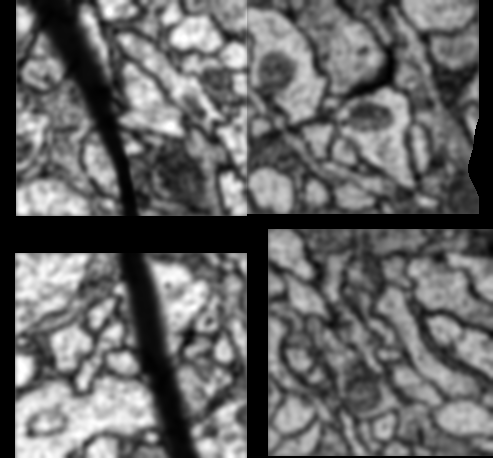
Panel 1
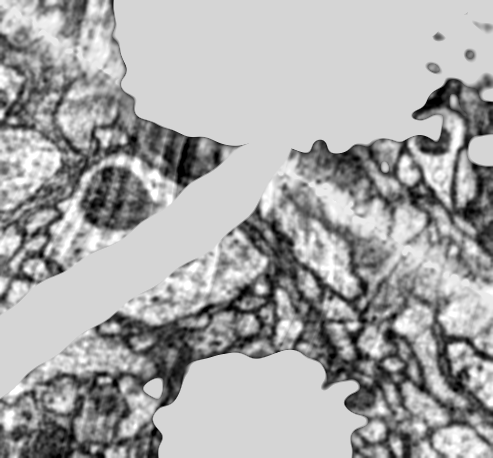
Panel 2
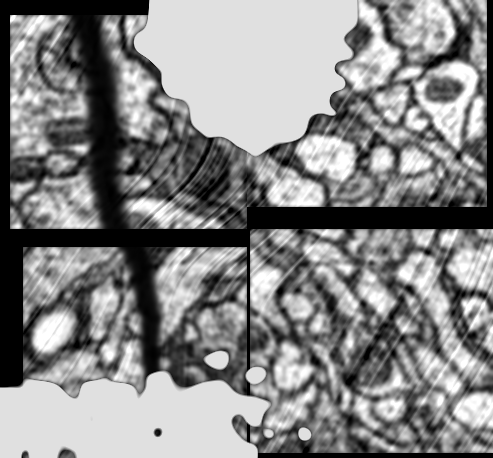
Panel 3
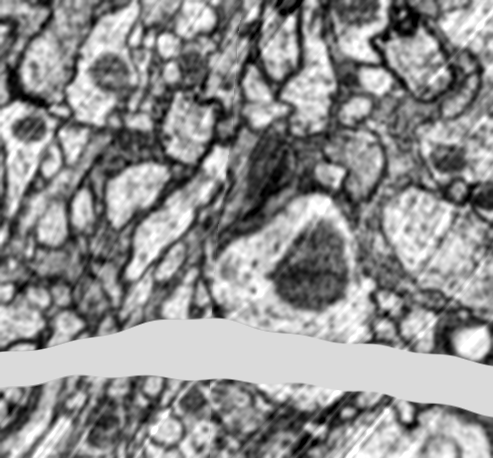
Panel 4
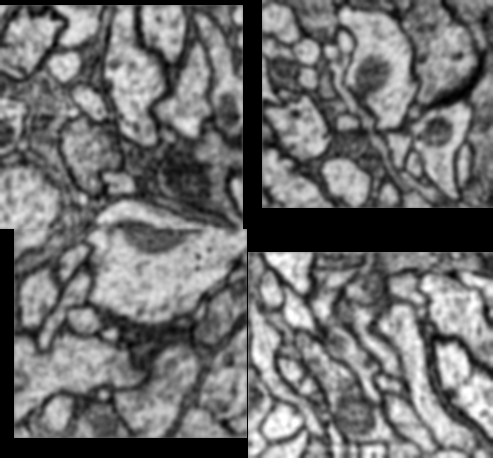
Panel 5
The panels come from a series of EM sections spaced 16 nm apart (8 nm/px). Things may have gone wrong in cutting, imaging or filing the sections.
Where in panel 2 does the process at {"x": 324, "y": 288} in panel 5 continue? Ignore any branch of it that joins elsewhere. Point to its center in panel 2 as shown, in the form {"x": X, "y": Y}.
{"x": 373, "y": 277}

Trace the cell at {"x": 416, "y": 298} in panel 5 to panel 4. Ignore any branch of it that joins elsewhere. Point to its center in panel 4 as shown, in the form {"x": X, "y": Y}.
{"x": 60, "y": 296}

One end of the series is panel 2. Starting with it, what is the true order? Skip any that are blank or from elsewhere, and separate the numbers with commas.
2, 3, 4, 1, 5

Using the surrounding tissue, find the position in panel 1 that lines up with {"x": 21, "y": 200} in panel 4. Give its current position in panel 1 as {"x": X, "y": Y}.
{"x": 392, "y": 179}

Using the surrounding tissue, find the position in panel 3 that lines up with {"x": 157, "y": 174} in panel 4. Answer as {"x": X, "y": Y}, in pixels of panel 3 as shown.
{"x": 305, "y": 147}

